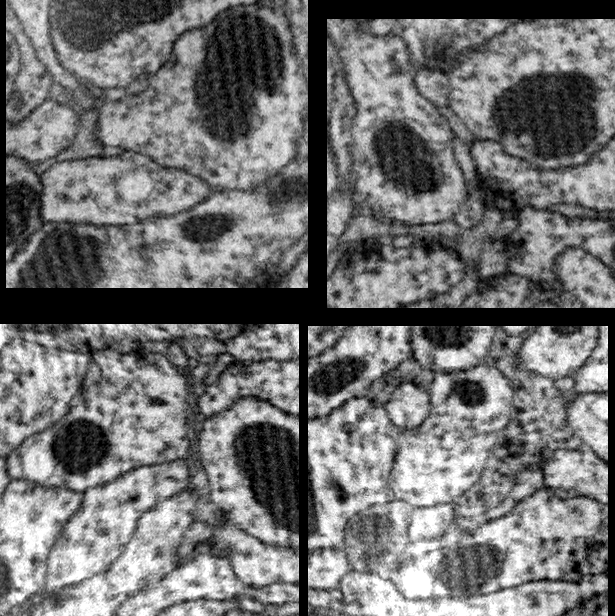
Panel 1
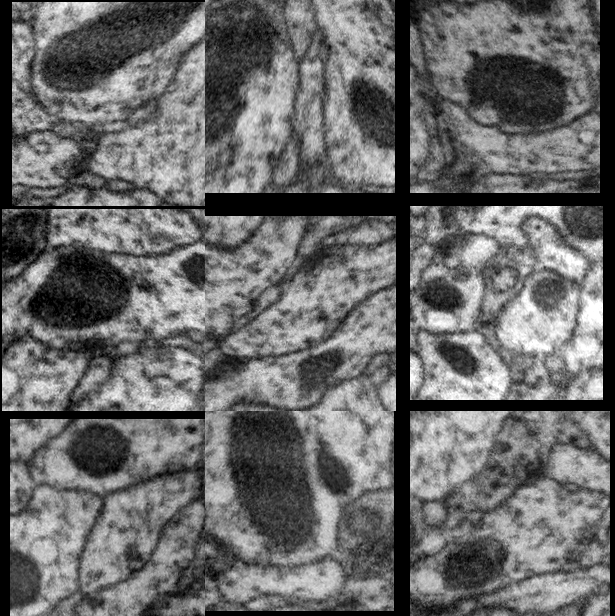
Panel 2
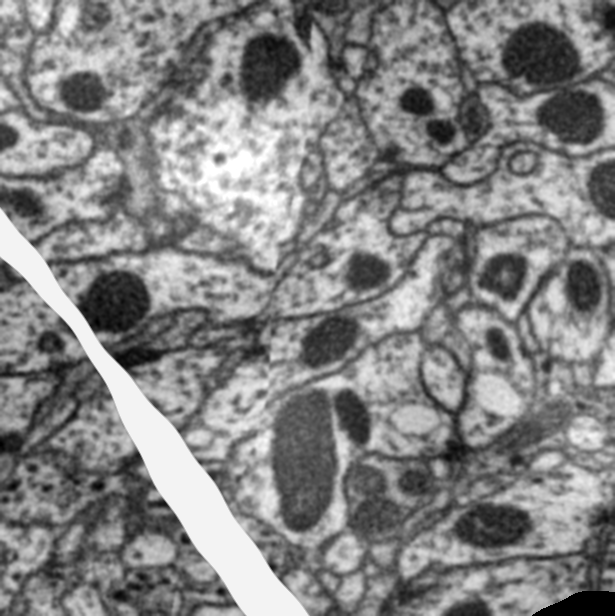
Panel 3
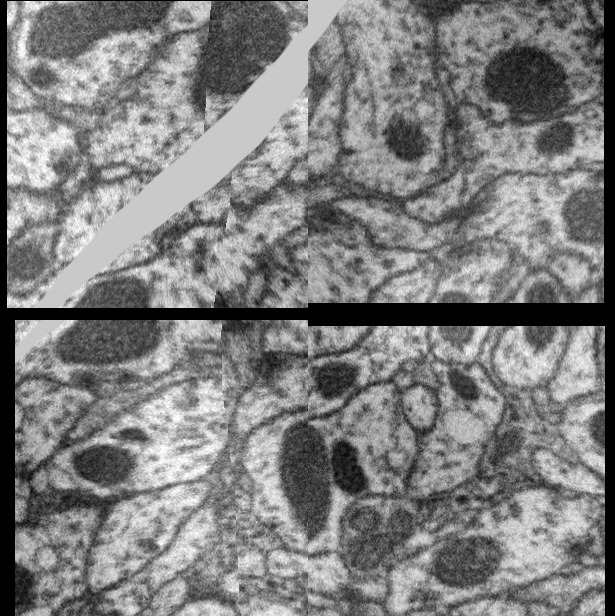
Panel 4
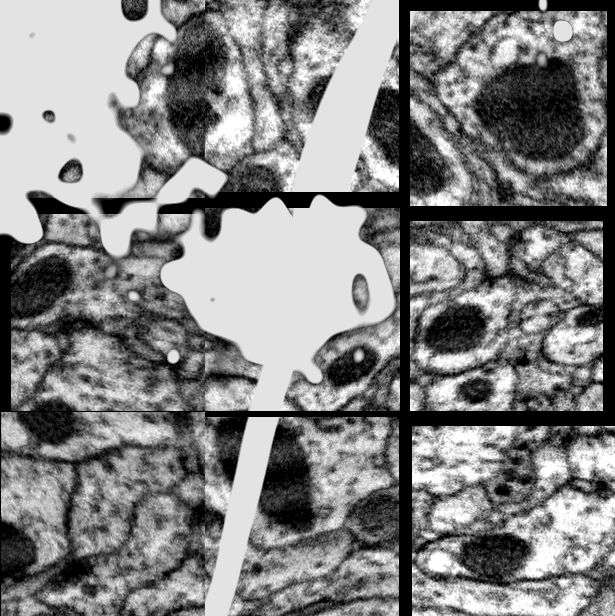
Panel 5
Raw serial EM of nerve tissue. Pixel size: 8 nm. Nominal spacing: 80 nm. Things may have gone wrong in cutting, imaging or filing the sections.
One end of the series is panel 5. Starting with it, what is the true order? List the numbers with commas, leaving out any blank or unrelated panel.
5, 1, 2, 4, 3

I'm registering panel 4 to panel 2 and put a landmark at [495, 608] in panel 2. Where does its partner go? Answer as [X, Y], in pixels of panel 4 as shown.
[492, 604]

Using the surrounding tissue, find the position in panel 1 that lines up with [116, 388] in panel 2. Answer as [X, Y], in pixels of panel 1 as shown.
[109, 391]

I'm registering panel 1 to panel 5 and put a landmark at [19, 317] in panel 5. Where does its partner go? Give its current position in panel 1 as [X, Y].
[42, 331]

